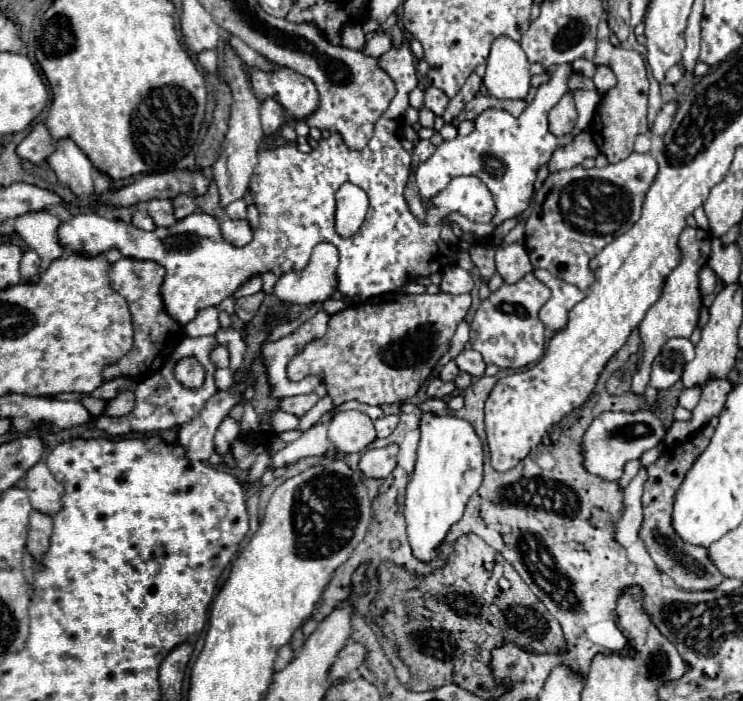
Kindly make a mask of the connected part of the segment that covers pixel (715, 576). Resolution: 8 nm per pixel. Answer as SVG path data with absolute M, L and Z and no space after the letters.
M705 425L699 429L693 437L685 439L683 443L677 443L673 447L667 447L661 457L647 467L647 481L645 481L645 491L643 491L643 525L639 531L639 537L645 543L645 549L649 551L651 559L655 561L657 569L667 573L677 587L685 591L709 591L715 585L719 585L725 577L717 571L717 567L709 561L707 551L703 547L687 545L683 543L673 527L671 527L671 509L673 509L673 495L677 487L683 483L687 471L691 469L693 461L703 453L703 449L709 445L709 439L713 435L713 427Z

